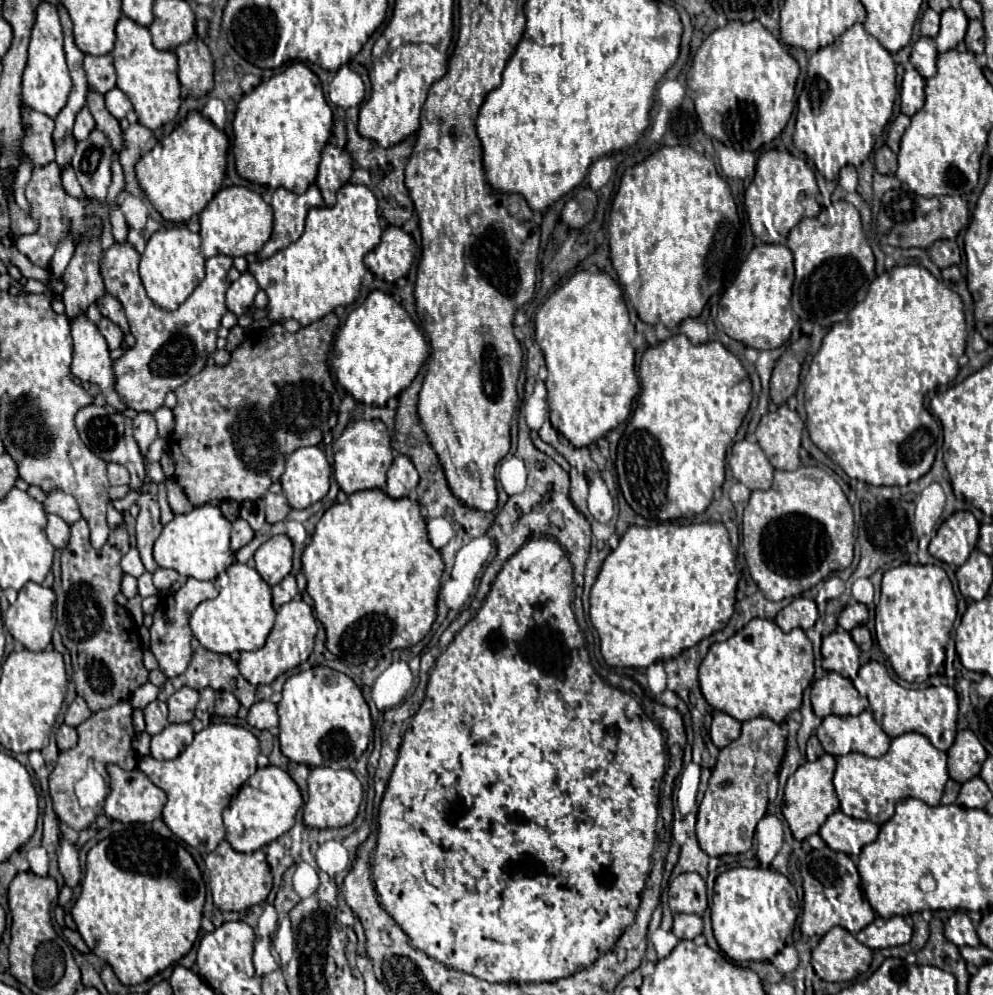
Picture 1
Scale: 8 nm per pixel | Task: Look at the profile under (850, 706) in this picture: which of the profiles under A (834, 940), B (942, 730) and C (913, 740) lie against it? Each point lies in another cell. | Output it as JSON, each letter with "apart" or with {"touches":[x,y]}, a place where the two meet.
{"A":"apart","B":{"touches":[861,695]},"C":"apart"}

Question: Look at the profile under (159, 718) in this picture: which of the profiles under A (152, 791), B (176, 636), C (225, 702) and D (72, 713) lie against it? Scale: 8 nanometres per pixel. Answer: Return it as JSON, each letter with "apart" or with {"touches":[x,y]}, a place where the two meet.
{"A":"apart","B":"apart","C":"apart","D":"apart"}

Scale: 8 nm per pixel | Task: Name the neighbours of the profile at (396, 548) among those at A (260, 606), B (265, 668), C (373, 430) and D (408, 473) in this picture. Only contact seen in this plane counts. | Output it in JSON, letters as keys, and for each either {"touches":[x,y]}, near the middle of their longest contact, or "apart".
{"A":"apart","B":{"touches":[315,615]},"C":{"touches":[365,489]},"D":{"touches":[393,497]}}

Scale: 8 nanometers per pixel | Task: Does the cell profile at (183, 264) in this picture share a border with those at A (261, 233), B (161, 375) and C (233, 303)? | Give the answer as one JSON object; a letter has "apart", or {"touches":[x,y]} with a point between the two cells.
{"A":{"touches":[200,248]},"B":{"touches":[154,302]},"C":"apart"}

